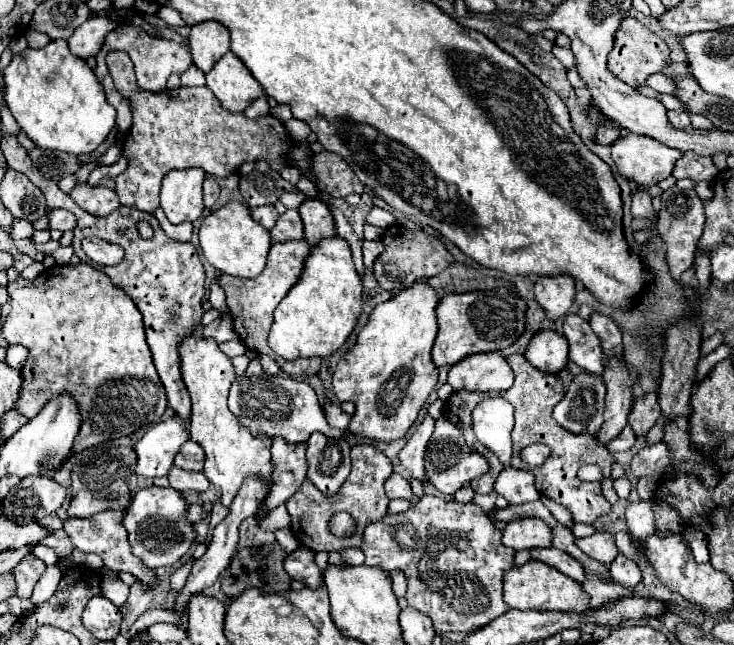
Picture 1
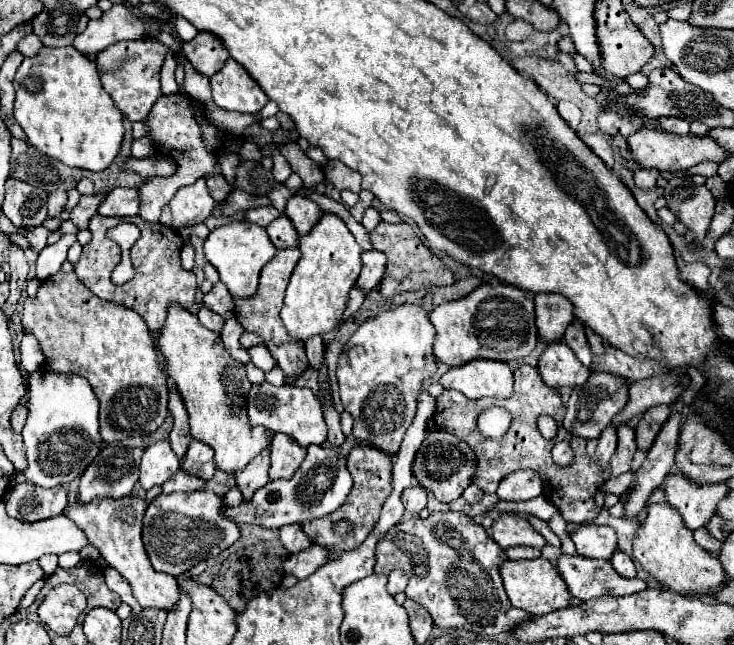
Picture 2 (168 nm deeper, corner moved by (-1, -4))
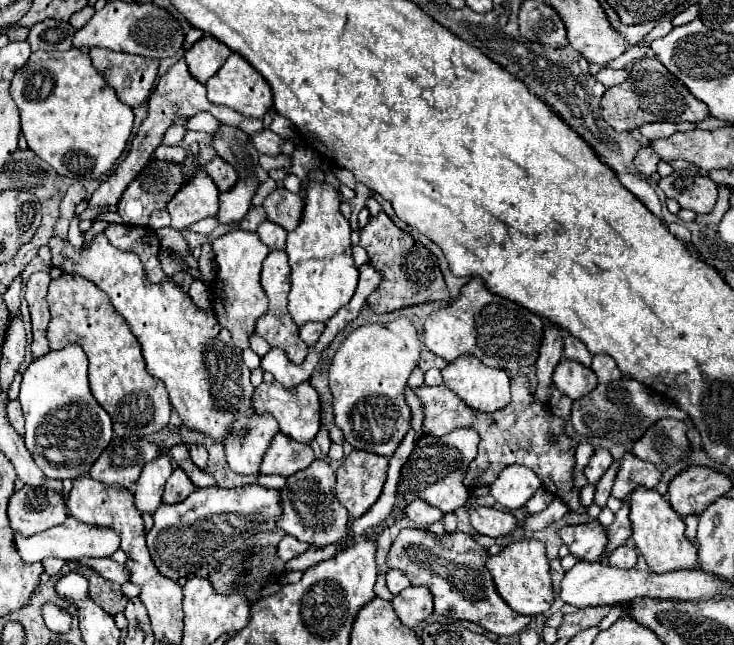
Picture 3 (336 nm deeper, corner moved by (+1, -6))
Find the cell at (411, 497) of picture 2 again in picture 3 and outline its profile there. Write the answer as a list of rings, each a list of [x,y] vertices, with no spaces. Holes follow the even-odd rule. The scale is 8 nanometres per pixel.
[[[415,499],[409,507],[407,507],[407,517],[413,519],[421,529],[427,529],[431,523],[441,521],[443,519],[443,511],[437,511],[435,507],[429,507],[425,501]]]

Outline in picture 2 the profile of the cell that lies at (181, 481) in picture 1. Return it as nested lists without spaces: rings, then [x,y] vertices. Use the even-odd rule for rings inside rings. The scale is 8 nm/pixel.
[[[177,471],[165,485],[163,485],[163,493],[177,493],[177,491],[201,491],[205,487],[205,481],[201,477],[193,477],[187,475],[185,471]]]

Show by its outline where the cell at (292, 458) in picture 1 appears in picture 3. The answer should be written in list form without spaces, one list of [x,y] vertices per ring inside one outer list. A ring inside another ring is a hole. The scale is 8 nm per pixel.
[[[277,433],[261,461],[259,473],[263,475],[283,475],[289,477],[311,465],[315,459],[313,449],[307,443],[297,443],[283,433]]]

